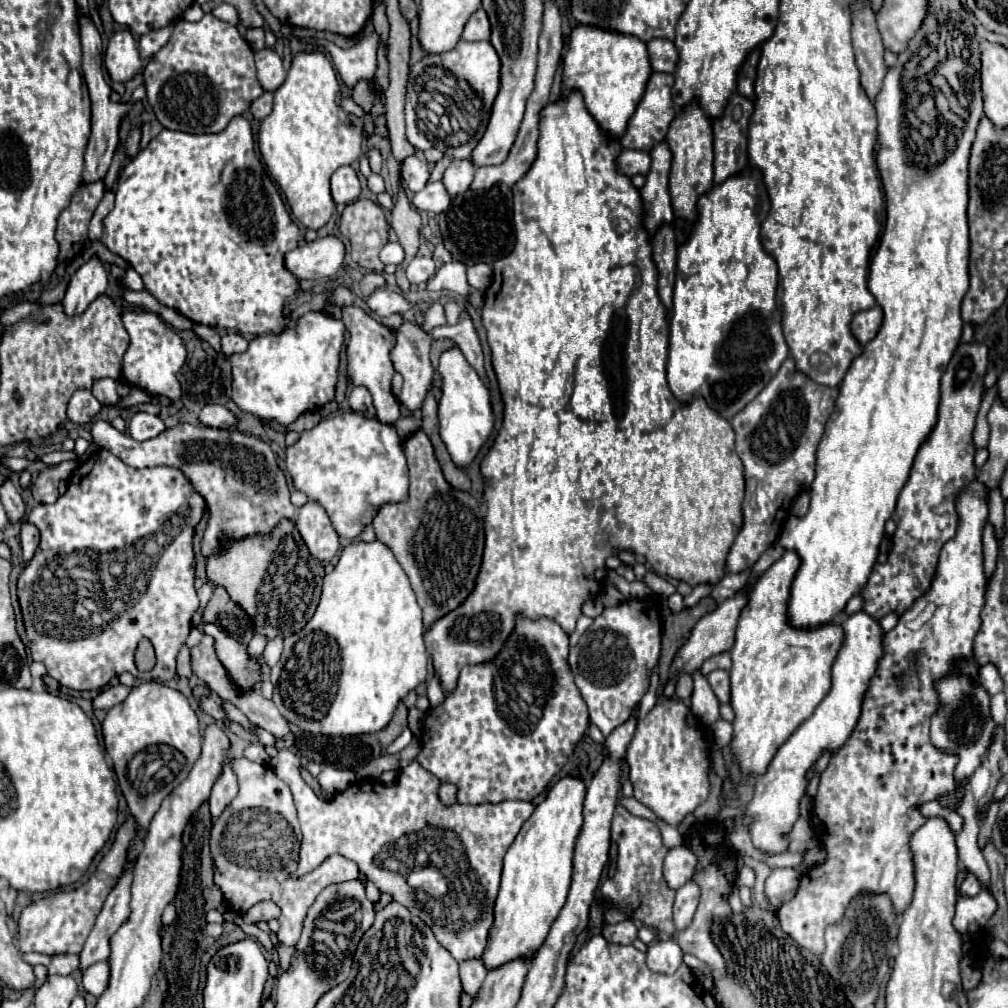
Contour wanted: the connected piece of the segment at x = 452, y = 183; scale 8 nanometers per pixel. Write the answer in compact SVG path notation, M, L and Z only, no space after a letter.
M453 160L451 166L445 170L443 184L447 186L447 192L451 196L463 194L473 182L473 176L475 176L475 166L471 160Z

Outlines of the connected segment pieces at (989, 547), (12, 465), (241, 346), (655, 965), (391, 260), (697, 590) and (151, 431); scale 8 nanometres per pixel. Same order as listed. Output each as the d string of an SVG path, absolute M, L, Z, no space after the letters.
M987 524L983 530L983 554L985 554L985 572L989 578L995 572L997 562L997 536L993 524Z
M5 458L5 466L13 472L22 472L26 470L35 460L27 458Z
M237 332L223 334L223 338L221 338L221 352L223 354L231 356L231 354L241 354L245 350L247 350L247 340L241 334L237 334Z
M675 940L655 942L647 948L647 966L653 972L673 974L683 962L683 952Z
M385 244L381 250L381 262L383 264L401 264L403 262L403 248L401 244Z
M699 584L699 586L693 588L693 592L691 592L689 596L685 596L685 606L691 608L691 606L695 606L701 598L705 598L705 596L709 596L709 594L711 594L711 586L709 586L709 584Z
M137 412L129 422L129 434L133 440L149 440L159 436L165 430L165 424L159 416L151 416L147 412Z

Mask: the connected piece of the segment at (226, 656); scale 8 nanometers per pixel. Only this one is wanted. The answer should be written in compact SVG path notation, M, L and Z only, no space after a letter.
M205 624L205 632L213 636L215 654L219 662L223 662L223 668L227 670L231 682L241 690L257 692L257 684L261 682L263 672L259 660L247 652L247 646L223 634L223 630L219 630L215 624Z

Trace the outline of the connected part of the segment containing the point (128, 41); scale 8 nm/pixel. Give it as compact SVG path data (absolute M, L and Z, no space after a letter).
M129 30L117 32L111 36L105 52L105 68L113 82L125 84L127 80L135 78L141 70L141 58L139 50L135 46L135 40Z

